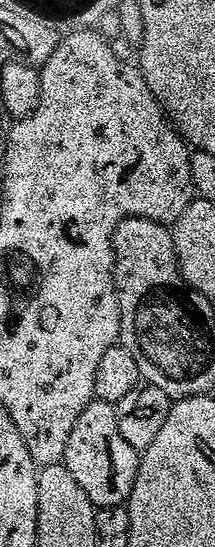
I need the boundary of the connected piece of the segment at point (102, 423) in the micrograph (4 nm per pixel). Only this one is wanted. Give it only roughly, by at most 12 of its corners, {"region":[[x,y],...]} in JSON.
{"region":[[115,404],[80,413],[64,466],[95,508],[127,506],[140,455]]}

